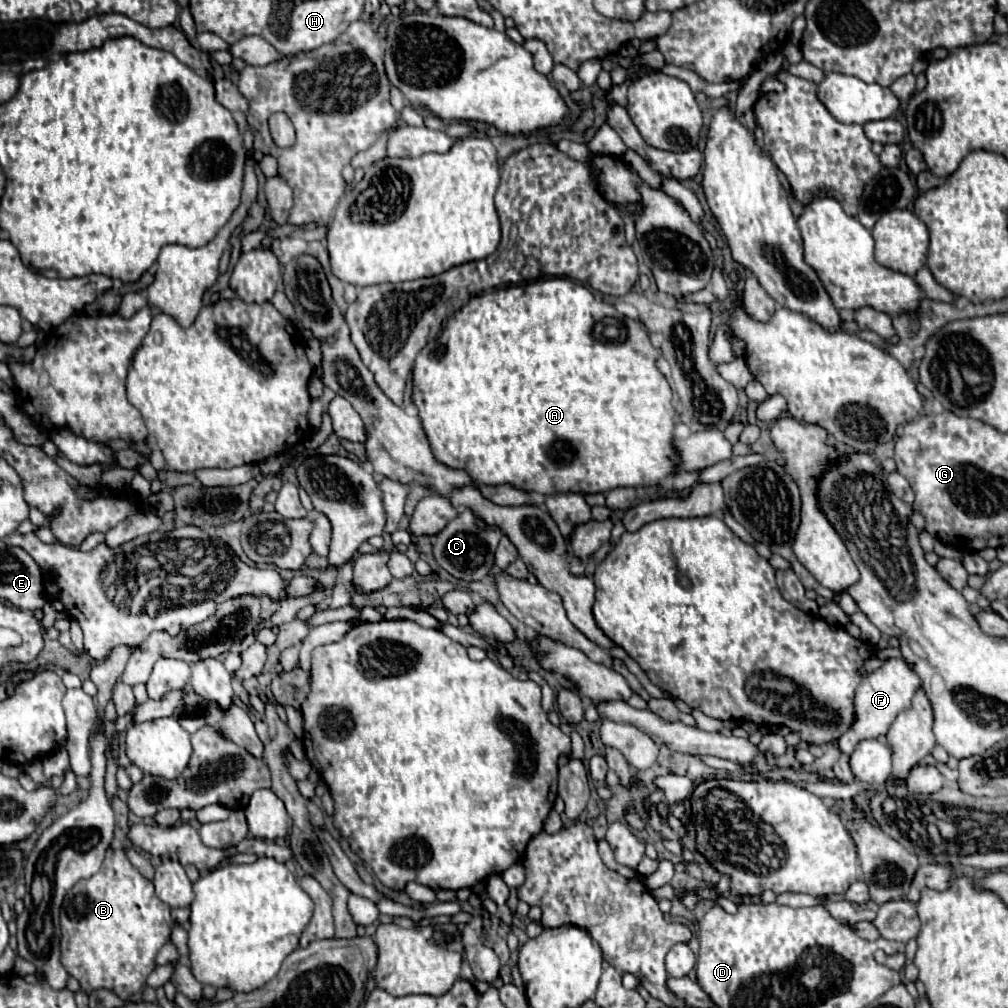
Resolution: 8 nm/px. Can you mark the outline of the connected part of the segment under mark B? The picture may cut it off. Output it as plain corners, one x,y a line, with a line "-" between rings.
123,850
107,852
101,870
87,880
79,880
63,900
61,908
61,964
69,976
81,982
85,992
99,988
113,990
119,998
127,1000
141,992
147,976
155,968
155,956
159,948
169,940
173,928
171,908
155,896
153,882
145,880
137,868
129,862

